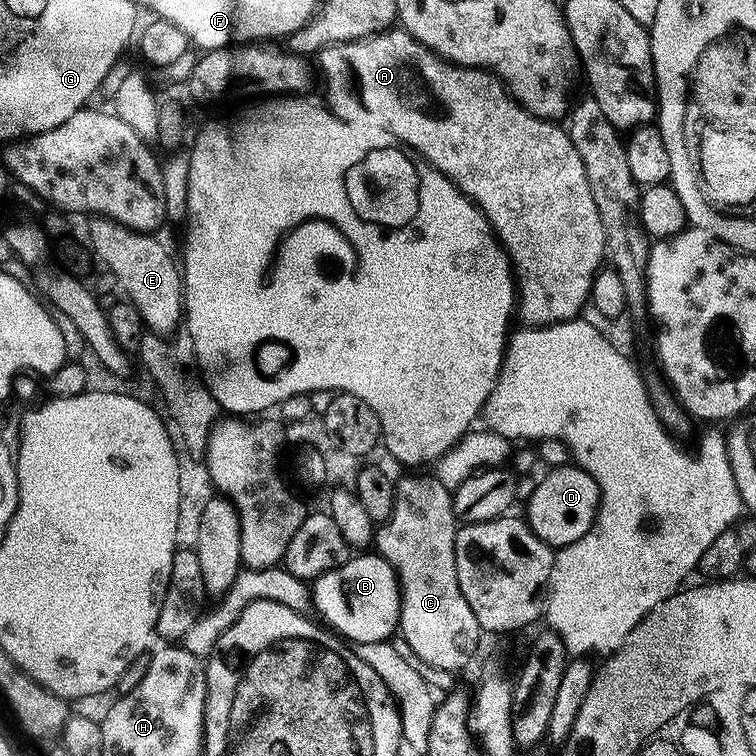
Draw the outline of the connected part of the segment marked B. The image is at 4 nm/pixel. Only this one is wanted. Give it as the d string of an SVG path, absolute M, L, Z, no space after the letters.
M360 554L356 557L349 559L342 567L320 576L313 583L313 609L318 610L326 620L324 622L338 636L353 645L389 643L400 627L399 576L378 554Z

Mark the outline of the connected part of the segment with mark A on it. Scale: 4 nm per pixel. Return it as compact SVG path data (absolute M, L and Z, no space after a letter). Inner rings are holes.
M389 30L379 36L372 36L367 40L350 42L328 47L318 56L320 68L324 71L324 80L328 83L328 101L326 107L332 115L337 116L347 124L357 123L365 129L377 128L396 140L401 140L415 155L427 160L462 194L472 199L472 203L480 207L480 213L490 222L490 226L496 232L500 245L512 261L512 271L518 285L518 320L521 325L529 328L549 328L555 324L565 324L577 319L585 307L589 307L592 299L592 287L598 275L606 264L608 254L608 239L606 238L606 226L602 226L602 214L598 214L598 202L594 200L594 190L590 190L590 178L586 178L586 166L582 166L582 154L574 146L574 142L568 136L567 131L559 123L543 120L534 114L530 114L520 105L508 88L500 80L500 77L485 72L482 68L462 68L444 60L438 54L431 52L422 42L418 42L413 36L403 30Z

